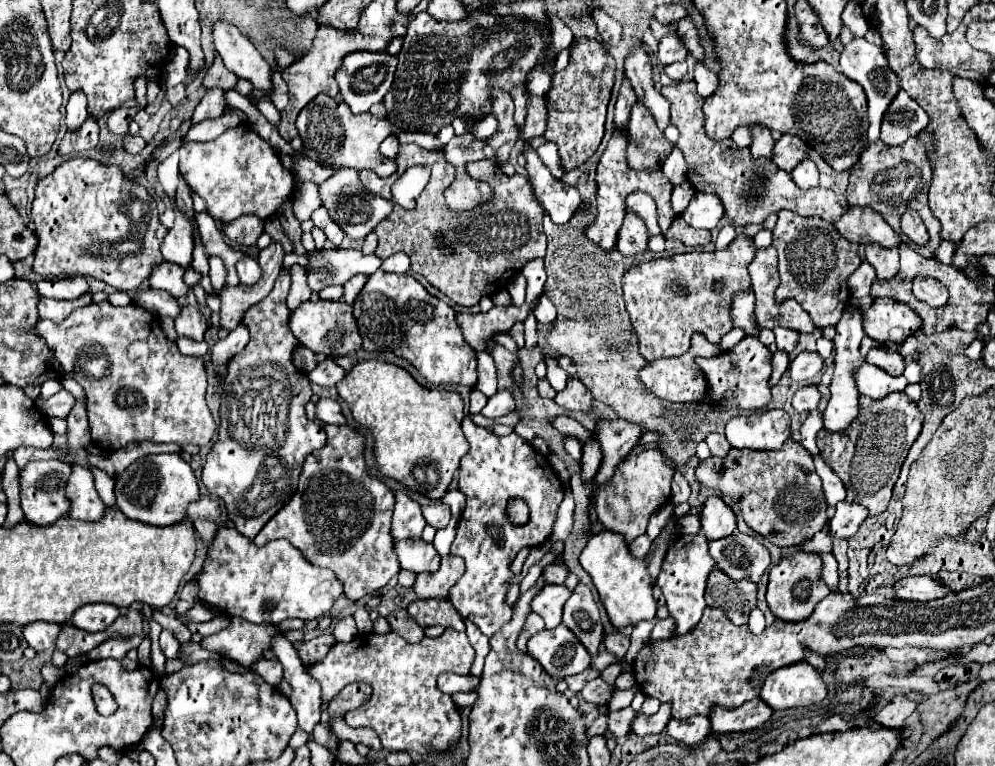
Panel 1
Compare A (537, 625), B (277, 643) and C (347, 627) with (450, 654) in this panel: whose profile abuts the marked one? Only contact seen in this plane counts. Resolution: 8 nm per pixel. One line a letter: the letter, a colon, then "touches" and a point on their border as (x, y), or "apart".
A: apart
B: touches (317, 682)
C: touches (348, 640)

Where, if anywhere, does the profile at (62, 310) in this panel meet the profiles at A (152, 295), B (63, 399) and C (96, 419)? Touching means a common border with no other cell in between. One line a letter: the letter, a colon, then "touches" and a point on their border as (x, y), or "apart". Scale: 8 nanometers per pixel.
A: apart
B: apart
C: touches (66, 316)

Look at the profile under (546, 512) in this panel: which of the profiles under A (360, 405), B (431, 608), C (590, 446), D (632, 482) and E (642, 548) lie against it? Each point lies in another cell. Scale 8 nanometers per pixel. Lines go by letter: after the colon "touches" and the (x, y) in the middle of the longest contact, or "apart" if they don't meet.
A: touches (467, 442)
B: touches (455, 609)
C: apart
D: apart
E: apart

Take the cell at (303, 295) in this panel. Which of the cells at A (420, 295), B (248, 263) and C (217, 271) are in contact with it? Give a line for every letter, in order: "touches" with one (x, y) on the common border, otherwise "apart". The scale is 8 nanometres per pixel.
A: apart
B: apart
C: apart

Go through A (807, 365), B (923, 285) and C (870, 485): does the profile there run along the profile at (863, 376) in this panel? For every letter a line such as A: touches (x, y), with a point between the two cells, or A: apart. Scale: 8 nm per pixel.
A: apart
B: apart
C: touches (883, 397)

